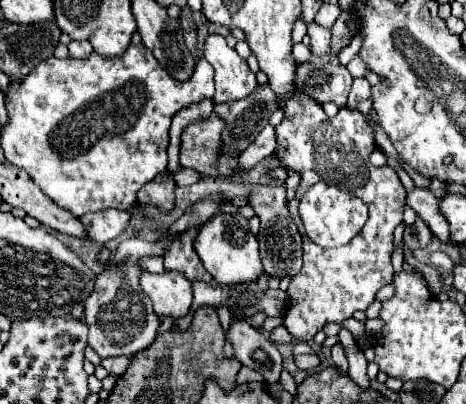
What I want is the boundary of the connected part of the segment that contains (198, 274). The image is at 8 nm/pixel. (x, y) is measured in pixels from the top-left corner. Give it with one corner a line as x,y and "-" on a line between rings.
189,229
185,235
181,235
177,241
173,241
171,249
165,253
165,269
167,271
179,271
189,281
203,281
211,283
211,275
203,271
203,263
199,263
199,257
195,255
193,241
195,241
197,229

